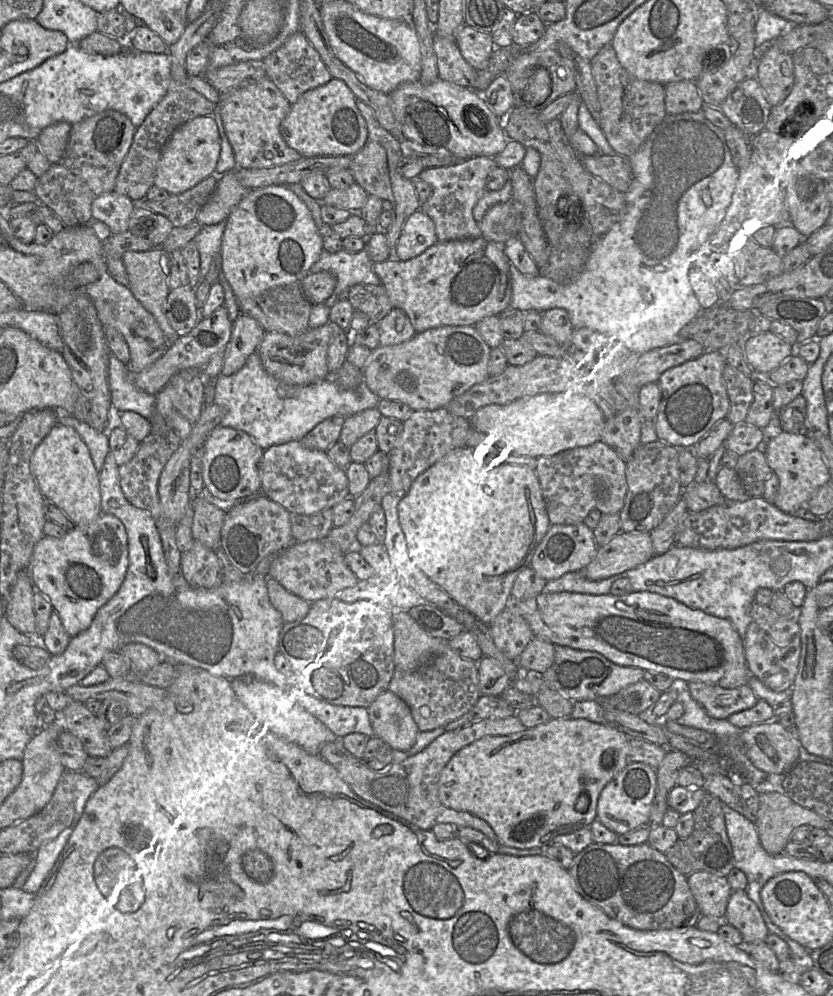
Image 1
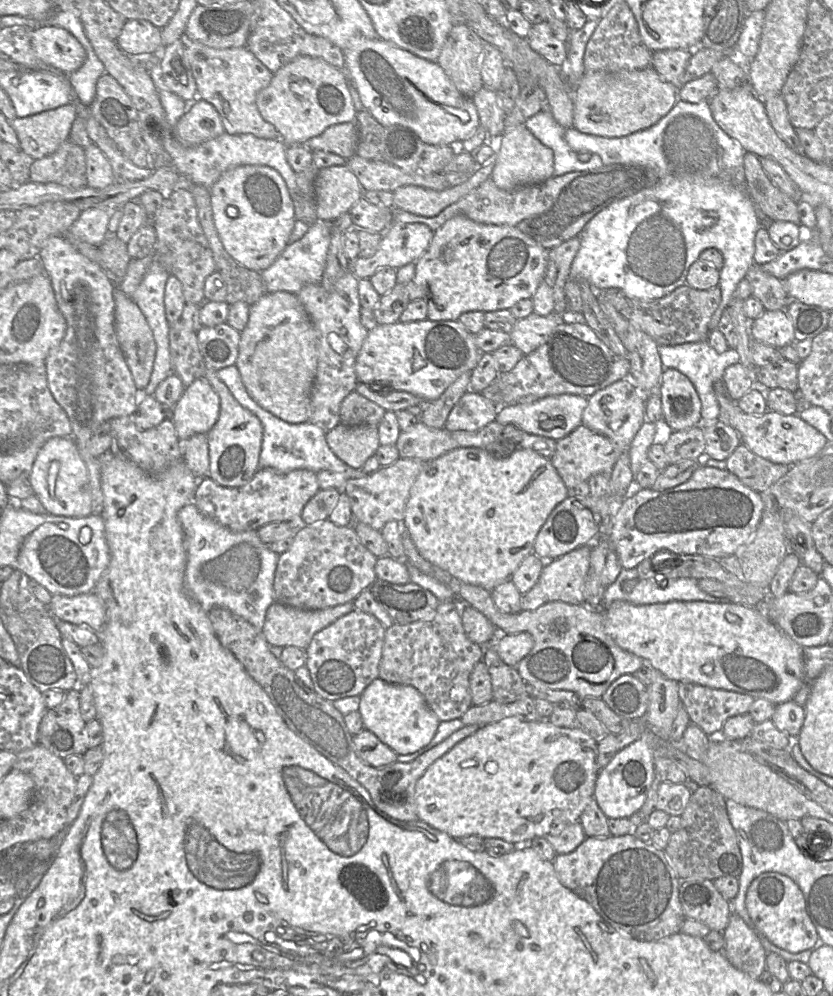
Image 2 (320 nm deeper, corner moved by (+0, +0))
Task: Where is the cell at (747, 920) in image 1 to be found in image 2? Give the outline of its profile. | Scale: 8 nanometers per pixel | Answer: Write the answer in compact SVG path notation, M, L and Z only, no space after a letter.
M735 912L731 913L723 931L723 954L736 969L753 979L759 979L766 969L767 952L758 936Z

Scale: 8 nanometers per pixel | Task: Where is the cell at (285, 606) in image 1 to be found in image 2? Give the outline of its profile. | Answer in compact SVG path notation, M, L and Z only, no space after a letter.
M275 600L267 609L262 632L270 645L280 647L295 646L305 650L318 631L329 626L353 609L353 601L325 609L299 609Z

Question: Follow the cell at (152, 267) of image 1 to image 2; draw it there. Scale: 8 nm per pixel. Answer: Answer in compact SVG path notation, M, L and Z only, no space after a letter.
M207 366L204 378L220 398L219 417L207 433L209 447L209 477L224 487L242 487L249 483L259 469L263 426L260 419L244 408L219 379L215 370Z

